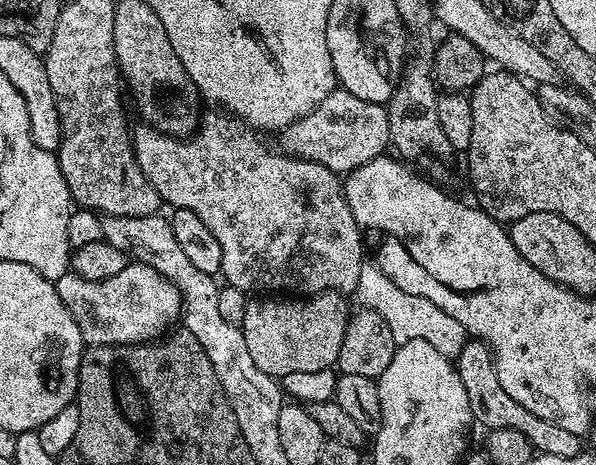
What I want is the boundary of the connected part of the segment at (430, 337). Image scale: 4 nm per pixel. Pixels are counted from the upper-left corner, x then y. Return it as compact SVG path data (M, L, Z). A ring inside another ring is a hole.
M365 263L362 267L354 296L361 308L376 310L386 319L397 344L421 338L432 347L438 347L438 351L442 351L442 355L449 359L459 358L465 347L466 334L458 319L450 319L450 315L446 315L442 307L434 307L434 303L422 299L421 296L405 293L374 263Z

